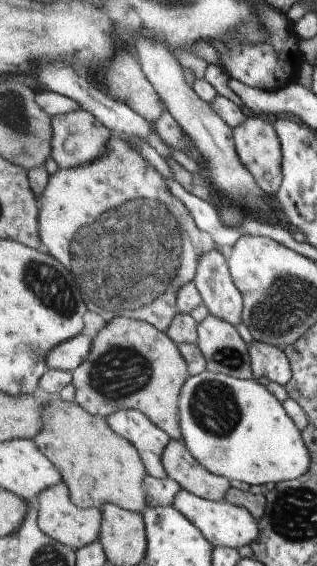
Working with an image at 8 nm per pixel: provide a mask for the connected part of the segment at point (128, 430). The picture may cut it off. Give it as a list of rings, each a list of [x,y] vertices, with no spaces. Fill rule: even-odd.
[[[120,410],[107,418],[109,426],[122,438],[126,438],[142,456],[148,475],[164,480],[168,470],[164,467],[164,450],[173,440],[140,410]]]

